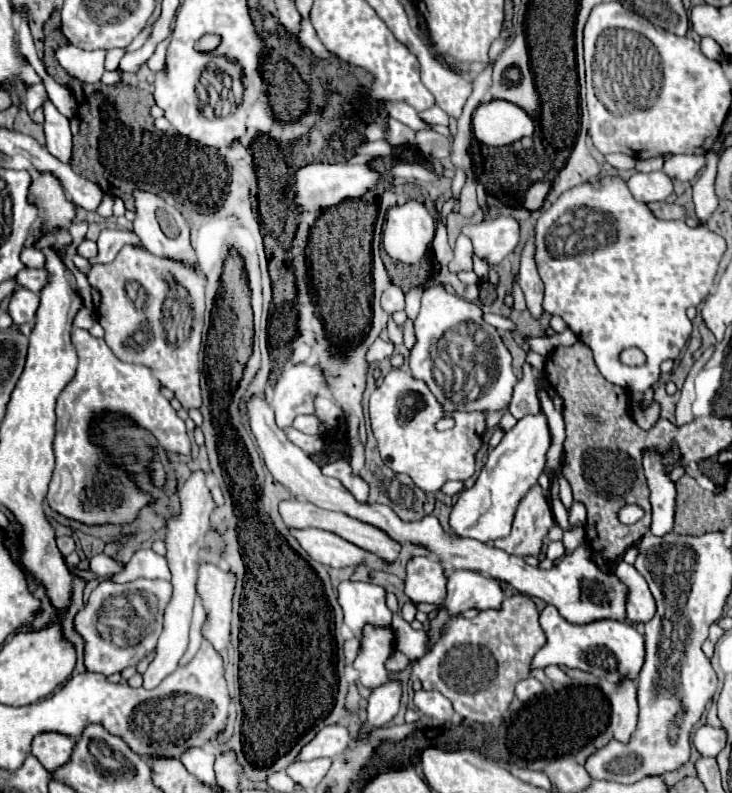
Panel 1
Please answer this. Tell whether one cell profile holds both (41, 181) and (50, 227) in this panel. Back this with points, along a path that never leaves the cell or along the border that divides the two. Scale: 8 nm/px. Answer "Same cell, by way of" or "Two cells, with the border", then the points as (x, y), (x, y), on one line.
Same cell, by way of (48, 204)

